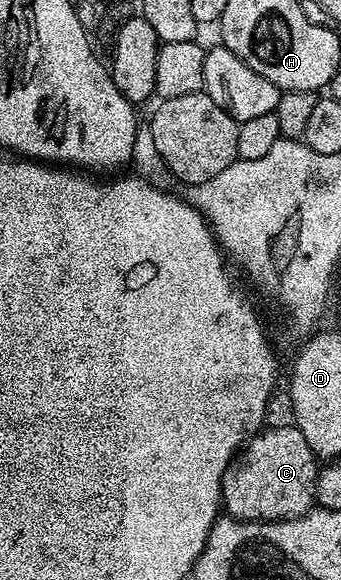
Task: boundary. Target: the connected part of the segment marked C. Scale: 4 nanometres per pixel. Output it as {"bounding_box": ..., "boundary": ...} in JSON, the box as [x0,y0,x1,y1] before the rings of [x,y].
{"bounding_box":[221,425,319,521],"boundary":[[[294,425],[269,427],[251,436],[223,477],[221,507],[230,518],[249,521],[296,519],[316,506],[315,482],[319,467],[309,441],[301,437]]]}

